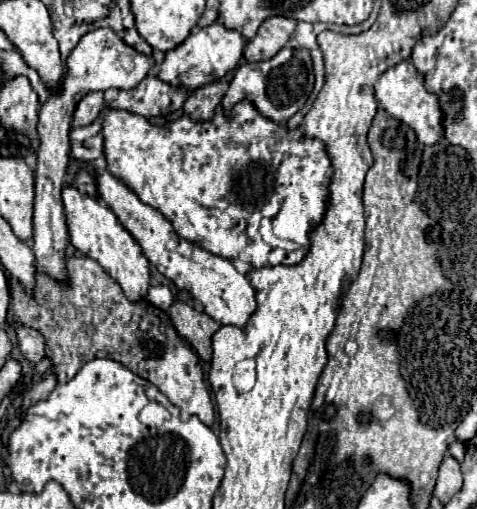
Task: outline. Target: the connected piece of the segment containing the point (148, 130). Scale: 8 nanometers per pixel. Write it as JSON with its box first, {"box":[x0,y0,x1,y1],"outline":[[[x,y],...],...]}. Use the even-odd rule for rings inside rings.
{"box":[102,101,332,267],"outline":[[[242,101],[238,103],[234,109],[232,109],[232,117],[226,119],[224,117],[224,111],[222,107],[216,109],[216,115],[212,121],[202,121],[202,123],[196,123],[192,121],[188,115],[172,121],[172,123],[166,123],[164,127],[156,127],[156,125],[150,125],[142,115],[136,115],[136,113],[130,113],[130,111],[124,111],[124,109],[112,109],[108,107],[108,103],[102,107],[102,115],[104,115],[104,121],[102,121],[102,135],[104,135],[104,157],[106,157],[106,163],[108,163],[108,171],[118,177],[124,185],[128,185],[142,203],[158,209],[170,223],[172,227],[176,229],[176,233],[180,233],[180,237],[192,241],[192,243],[198,243],[200,247],[208,249],[210,253],[216,253],[224,259],[242,259],[246,263],[250,263],[252,267],[272,267],[272,265],[296,265],[304,259],[306,255],[306,249],[296,249],[296,251],[284,251],[284,249],[272,249],[268,247],[260,233],[258,233],[258,227],[260,227],[260,219],[262,217],[274,217],[280,209],[280,201],[282,201],[282,195],[280,193],[274,193],[274,183],[278,177],[286,179],[286,183],[296,183],[296,189],[302,191],[302,195],[306,195],[306,201],[322,201],[324,207],[326,207],[326,201],[328,201],[328,183],[330,183],[330,177],[332,177],[332,165],[330,165],[330,159],[324,151],[324,143],[318,141],[318,139],[290,139],[288,137],[288,129],[280,123],[274,123],[274,121],[268,121],[266,117],[262,117],[256,107],[250,103],[250,101]]]}

